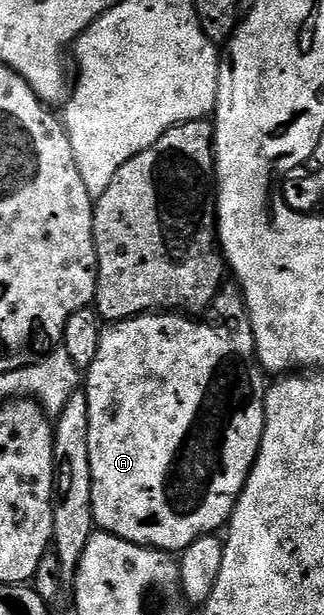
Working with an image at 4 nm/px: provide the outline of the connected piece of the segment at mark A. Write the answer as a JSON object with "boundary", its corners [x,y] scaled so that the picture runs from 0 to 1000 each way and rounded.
{"boundary":[[[488,506],[340,527],[312,543],[306,577],[293,590],[281,590],[256,613],[256,637],[275,652],[275,745],[287,780],[281,818],[290,855],[315,867],[349,867],[367,876],[451,886],[457,893],[503,893],[525,902],[556,901],[590,883],[602,883],[602,876],[667,868],[704,855],[719,826],[756,795],[769,769],[806,732],[818,699],[824,613],[793,585],[787,545],[765,514],[719,515],[685,528],[630,528],[608,520],[620,519],[586,519],[534,506]]]}

